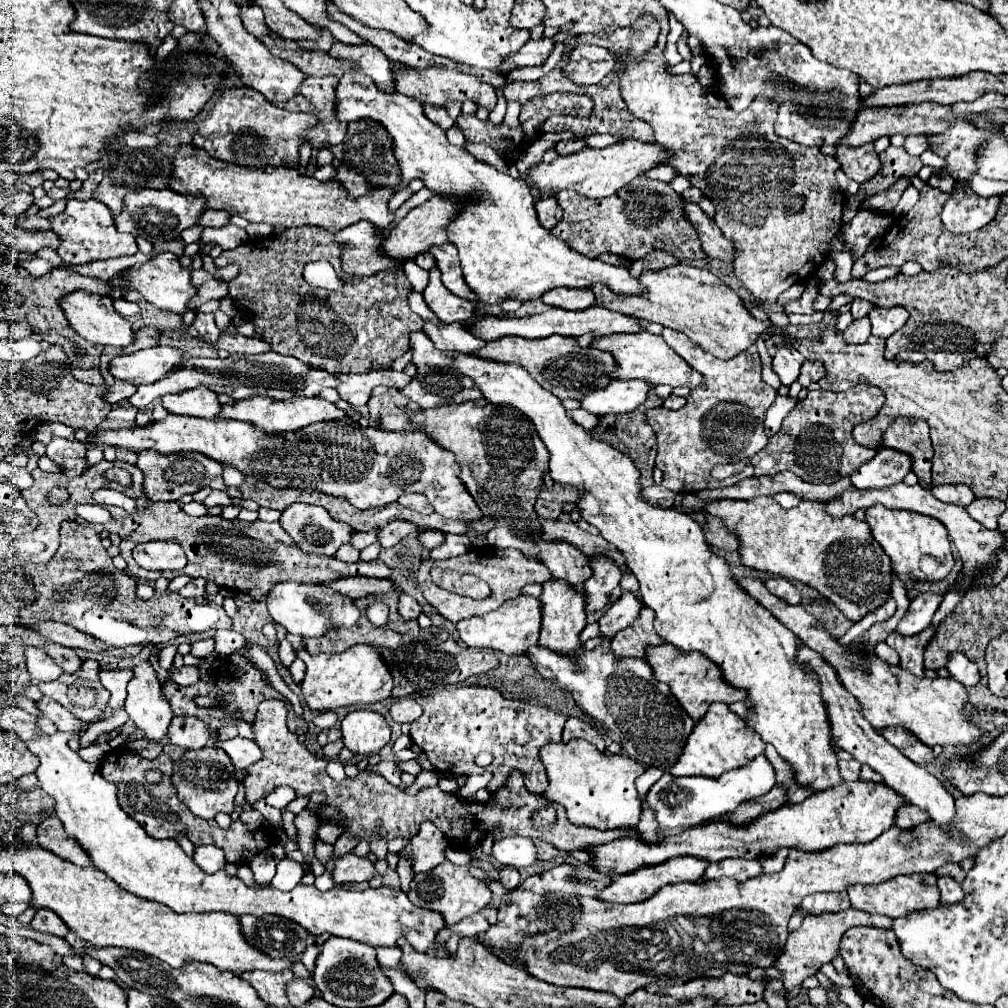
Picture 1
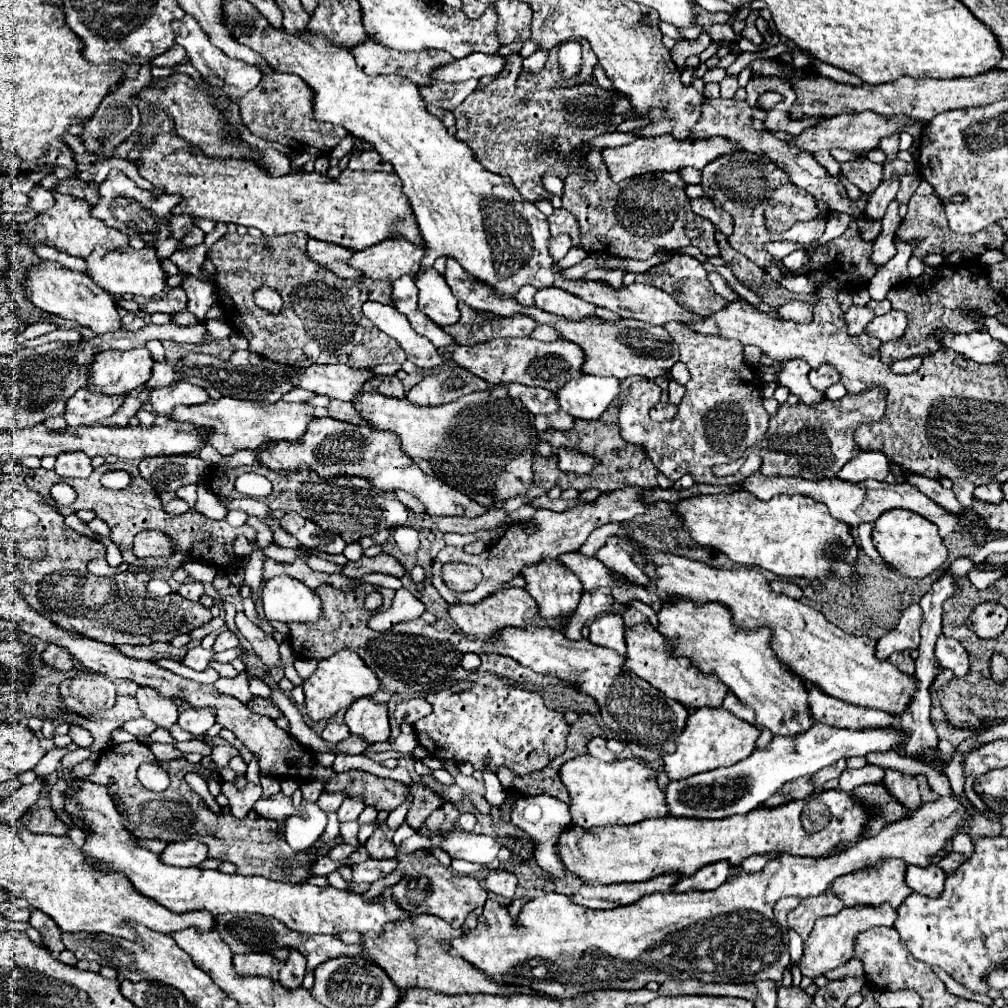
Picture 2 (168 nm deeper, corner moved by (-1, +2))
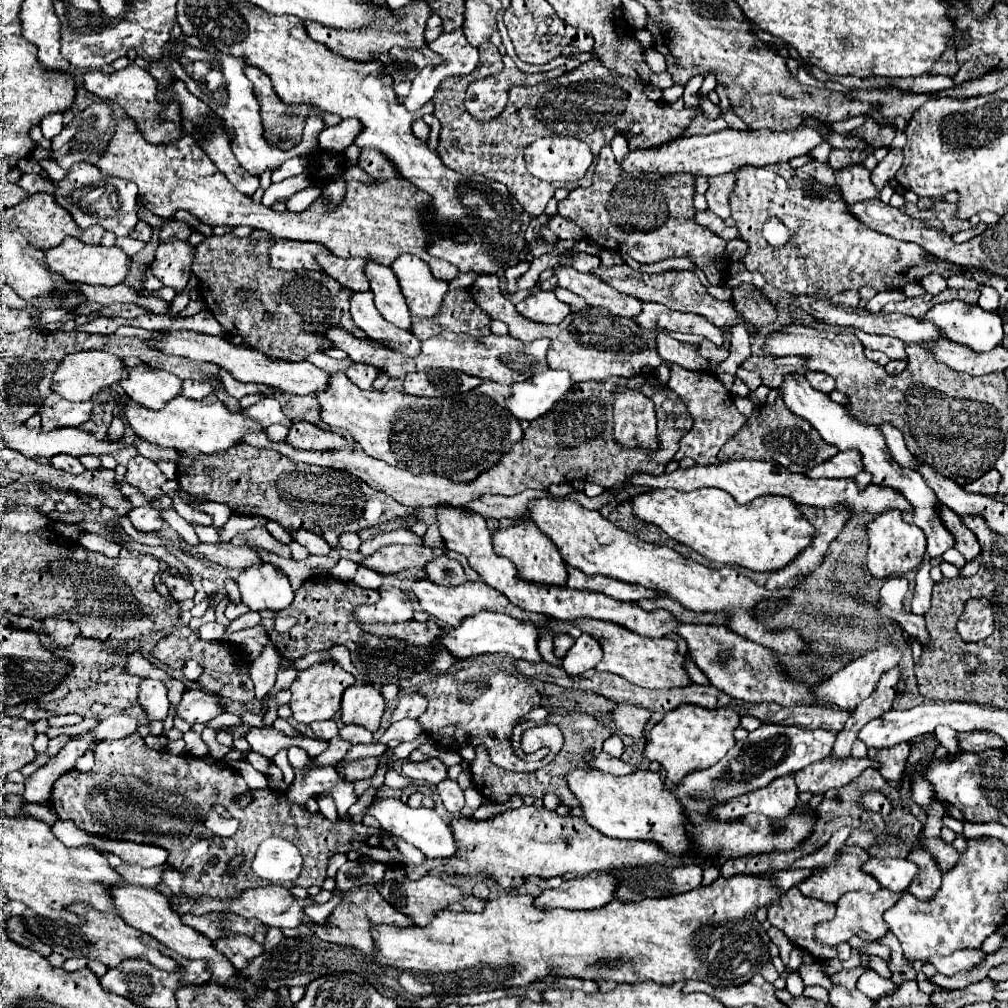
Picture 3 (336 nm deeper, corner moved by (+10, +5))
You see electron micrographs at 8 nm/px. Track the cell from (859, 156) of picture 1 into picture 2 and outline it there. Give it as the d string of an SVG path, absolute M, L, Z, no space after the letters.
M858 156L856 160L844 162L840 166L842 166L842 174L864 194L872 194L882 182L882 164L870 162L866 156Z

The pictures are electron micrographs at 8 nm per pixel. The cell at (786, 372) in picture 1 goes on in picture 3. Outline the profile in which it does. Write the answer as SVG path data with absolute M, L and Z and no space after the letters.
M787 375L783 385L779 387L783 391L785 397L785 405L799 417L807 419L817 433L821 435L821 439L829 445L835 445L837 449L855 449L861 453L861 461L863 461L863 471L871 473L871 483L879 485L879 487L891 487L895 491L899 491L901 495L905 495L905 499L913 505L913 513L903 513L903 519L907 523L913 523L917 527L923 529L925 537L927 537L927 555L929 557L937 557L941 553L945 553L947 549L951 549L955 545L955 537L945 529L941 517L937 517L937 505L941 505L935 497L935 493L925 485L923 477L913 471L913 469L905 469L901 465L897 465L885 445L883 435L879 433L877 427L873 425L861 425L853 415L849 415L849 411L839 405L833 403L829 399L829 395L815 391L809 381L803 375Z

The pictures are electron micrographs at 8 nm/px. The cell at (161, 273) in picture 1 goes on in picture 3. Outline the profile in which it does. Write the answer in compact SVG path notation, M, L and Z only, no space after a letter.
M67 237L61 241L61 245L43 251L45 263L53 273L65 277L65 281L71 283L87 283L87 285L117 285L125 281L129 273L129 257L119 247L101 247L101 245L85 245L75 237Z

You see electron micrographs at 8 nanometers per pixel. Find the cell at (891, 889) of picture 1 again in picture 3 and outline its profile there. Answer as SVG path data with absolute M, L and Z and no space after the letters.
M843 827L843 829L835 831L831 835L831 841L827 841L825 847L817 849L817 853L811 853L809 857L801 857L801 859L797 859L793 863L795 869L799 869L799 867L813 869L813 873L805 881L801 881L801 885L799 885L799 891L805 897L821 899L825 903L837 903L845 893L855 891L855 889L863 889L863 891L869 891L869 893L875 893L877 889L881 889L881 885L873 877L869 877L867 873L863 873L859 869L869 859L869 855L867 855L865 849L861 849L857 845L845 845L845 841L849 839L849 835L851 835L851 829Z

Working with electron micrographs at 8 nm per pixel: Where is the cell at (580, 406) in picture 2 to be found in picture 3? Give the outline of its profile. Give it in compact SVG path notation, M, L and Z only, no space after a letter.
M547 369L545 373L535 373L529 381L511 385L507 409L519 421L533 421L545 415L571 387L573 381L565 371Z

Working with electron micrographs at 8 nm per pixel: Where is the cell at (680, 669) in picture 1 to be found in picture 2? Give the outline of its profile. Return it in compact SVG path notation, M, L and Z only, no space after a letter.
M638 624L634 628L626 628L626 646L628 646L624 662L626 672L644 678L654 688L664 692L668 698L674 698L680 704L684 704L688 710L696 710L700 706L722 706L722 700L728 694L726 684L722 684L716 676L702 674L686 658L672 658L668 646L664 644L664 638L652 624Z

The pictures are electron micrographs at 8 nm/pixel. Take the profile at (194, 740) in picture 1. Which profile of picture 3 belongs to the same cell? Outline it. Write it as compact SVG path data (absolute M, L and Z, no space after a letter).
M187 689L179 705L179 717L191 725L207 723L225 711L225 701L219 695L205 693L201 689Z

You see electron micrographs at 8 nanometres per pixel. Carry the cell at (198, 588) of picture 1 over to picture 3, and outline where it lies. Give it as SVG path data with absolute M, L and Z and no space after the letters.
M169 575L163 583L169 587L171 597L177 599L177 601L191 599L191 597L195 595L195 589L193 589L191 581L187 581L187 579L183 579L183 577L173 577L173 575Z

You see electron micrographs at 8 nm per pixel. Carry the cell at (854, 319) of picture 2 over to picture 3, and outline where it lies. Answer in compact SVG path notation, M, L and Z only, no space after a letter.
M847 289L847 291L841 291L841 293L833 295L833 299L831 299L831 301L833 301L835 305L843 303L843 305L857 307L857 303L859 303L859 291L857 291L857 289Z

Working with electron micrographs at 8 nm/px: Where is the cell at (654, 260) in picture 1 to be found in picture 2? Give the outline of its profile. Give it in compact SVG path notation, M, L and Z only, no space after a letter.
M676 252L676 254L672 254L668 260L664 260L662 264L654 266L654 268L648 270L648 272L642 272L642 274L628 272L628 274L624 276L624 284L628 286L628 284L632 284L632 282L644 282L644 284L662 288L662 290L668 292L674 300L678 300L678 304L684 306L686 310L690 310L690 312L694 312L694 314L698 314L698 316L710 316L710 314L718 312L718 310L722 310L722 308L726 306L726 300L714 292L714 288L710 286L710 282L708 282L706 276L708 276L708 272L704 270L704 266L702 266L696 258L692 258L692 256L688 256L688 254Z

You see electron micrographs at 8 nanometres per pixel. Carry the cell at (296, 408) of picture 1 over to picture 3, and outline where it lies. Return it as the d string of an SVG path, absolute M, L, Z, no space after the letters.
M211 393L199 401L185 399L185 397L173 397L173 401L167 401L159 411L145 409L143 405L137 405L131 399L121 399L121 405L125 405L123 415L127 425L135 435L141 439L159 445L159 447L171 447L171 449L197 449L201 453L217 453L225 451L241 441L247 429L263 431L255 421L245 417L243 413L231 413L227 407Z

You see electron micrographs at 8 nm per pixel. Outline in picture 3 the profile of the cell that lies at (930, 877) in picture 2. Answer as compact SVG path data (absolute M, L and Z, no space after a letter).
M869 859L861 865L861 871L875 877L881 887L887 887L893 893L903 893L917 875L917 865L907 859Z

